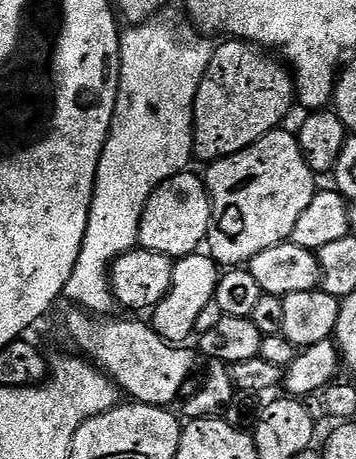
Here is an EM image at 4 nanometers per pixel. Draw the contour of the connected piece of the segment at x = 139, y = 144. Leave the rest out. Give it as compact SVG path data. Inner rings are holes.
M147 22L132 27L132 32L124 31L119 49L119 93L115 99L115 113L107 141L101 154L95 179L95 197L91 203L91 214L87 223L81 254L73 274L63 287L66 299L79 300L78 307L92 314L107 314L117 301L111 290L111 265L118 256L130 252L139 239L139 223L143 217L143 207L149 202L153 190L178 172L184 171L193 160L195 146L195 99L205 70L211 61L213 44L186 32L183 28L174 28L171 24Z

